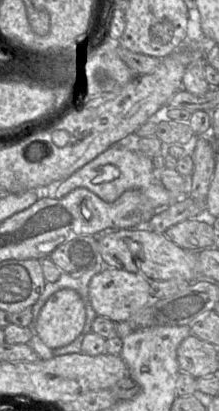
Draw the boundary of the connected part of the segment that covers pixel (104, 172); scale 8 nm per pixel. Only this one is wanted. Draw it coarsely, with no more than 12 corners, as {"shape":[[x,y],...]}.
{"shape":[[111,146],[58,183],[106,202],[139,189],[156,210],[173,201],[152,158]]}

